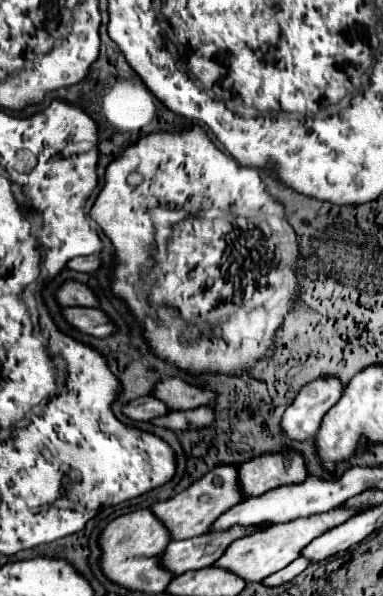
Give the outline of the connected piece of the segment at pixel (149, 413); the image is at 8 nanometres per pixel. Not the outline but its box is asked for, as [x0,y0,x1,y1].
[123,395,169,421]

